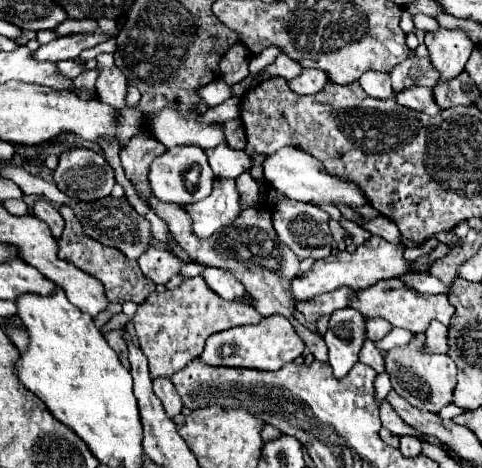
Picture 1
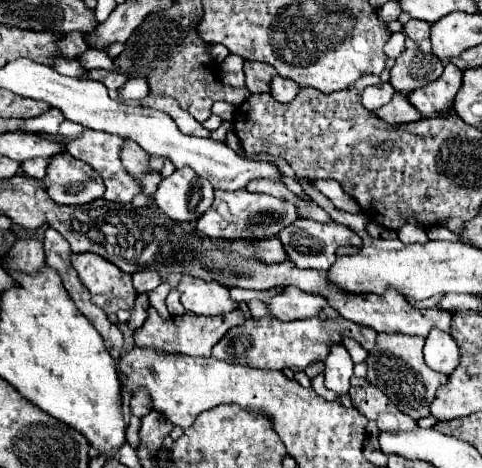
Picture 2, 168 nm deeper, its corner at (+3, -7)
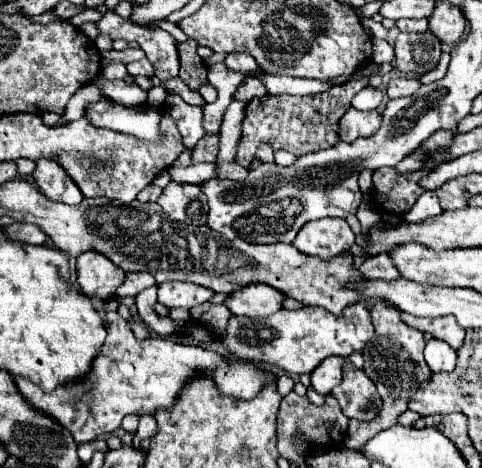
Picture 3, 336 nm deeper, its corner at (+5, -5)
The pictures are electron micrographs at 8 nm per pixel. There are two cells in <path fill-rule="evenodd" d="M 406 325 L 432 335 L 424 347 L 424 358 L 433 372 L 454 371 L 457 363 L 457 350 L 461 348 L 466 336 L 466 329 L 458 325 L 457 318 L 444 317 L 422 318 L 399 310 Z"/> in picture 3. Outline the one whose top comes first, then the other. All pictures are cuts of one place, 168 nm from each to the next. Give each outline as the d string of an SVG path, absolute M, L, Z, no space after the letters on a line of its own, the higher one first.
M399 310L400 317L406 325L418 329L423 333L429 333L435 338L449 343L453 349L459 350L465 340L466 329L458 325L457 318L445 315L444 317L422 318Z
M431 337L425 344L424 358L433 372L454 371L457 357L457 350L442 339Z

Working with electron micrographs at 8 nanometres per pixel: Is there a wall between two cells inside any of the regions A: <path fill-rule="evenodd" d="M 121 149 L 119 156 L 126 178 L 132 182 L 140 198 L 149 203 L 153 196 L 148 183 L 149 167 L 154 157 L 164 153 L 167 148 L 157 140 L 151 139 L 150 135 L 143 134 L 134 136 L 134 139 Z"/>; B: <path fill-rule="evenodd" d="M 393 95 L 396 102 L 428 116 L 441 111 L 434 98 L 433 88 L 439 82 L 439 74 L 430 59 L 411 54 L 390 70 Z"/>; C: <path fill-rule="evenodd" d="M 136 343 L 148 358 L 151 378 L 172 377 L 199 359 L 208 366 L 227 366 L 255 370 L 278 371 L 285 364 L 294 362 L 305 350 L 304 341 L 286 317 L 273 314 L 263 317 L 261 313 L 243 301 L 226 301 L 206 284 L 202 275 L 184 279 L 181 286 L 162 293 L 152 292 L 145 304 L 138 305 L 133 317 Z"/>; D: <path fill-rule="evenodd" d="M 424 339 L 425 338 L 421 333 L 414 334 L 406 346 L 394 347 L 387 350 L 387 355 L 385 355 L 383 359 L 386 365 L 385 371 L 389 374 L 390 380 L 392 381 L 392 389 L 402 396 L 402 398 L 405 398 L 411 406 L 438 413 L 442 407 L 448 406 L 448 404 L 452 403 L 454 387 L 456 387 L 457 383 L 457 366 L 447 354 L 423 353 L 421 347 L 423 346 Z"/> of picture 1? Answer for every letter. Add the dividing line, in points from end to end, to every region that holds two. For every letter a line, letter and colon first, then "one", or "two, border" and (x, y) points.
A: one
B: two, border (432, 89), (424, 85), (414, 85), (403, 89), (394, 96)
C: two, border (264, 319), (257, 323), (238, 325), (212, 333), (205, 340), (199, 358)
D: one

